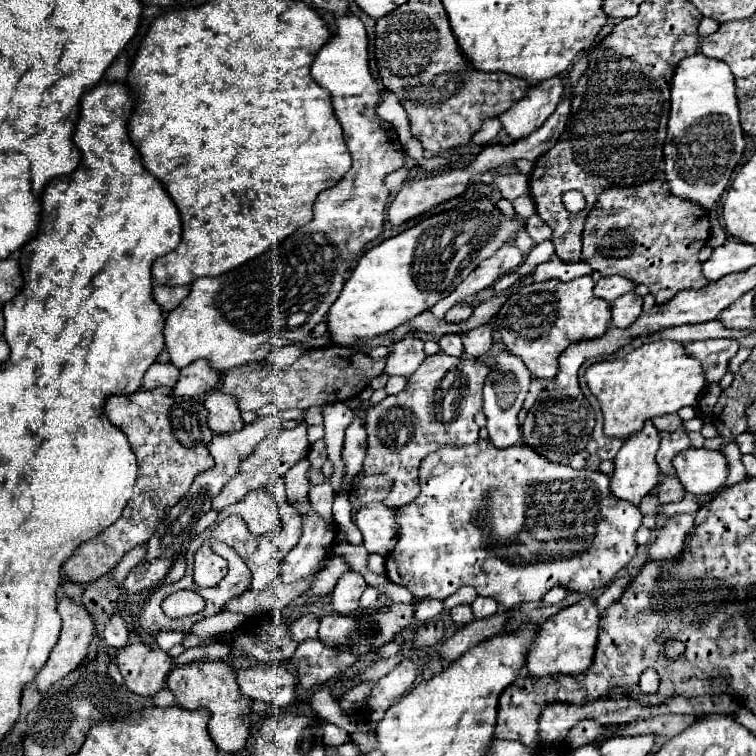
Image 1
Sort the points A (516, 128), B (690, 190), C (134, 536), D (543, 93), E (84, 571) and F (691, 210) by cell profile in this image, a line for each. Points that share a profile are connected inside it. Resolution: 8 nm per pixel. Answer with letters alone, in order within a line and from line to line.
A D
B
C E
F

